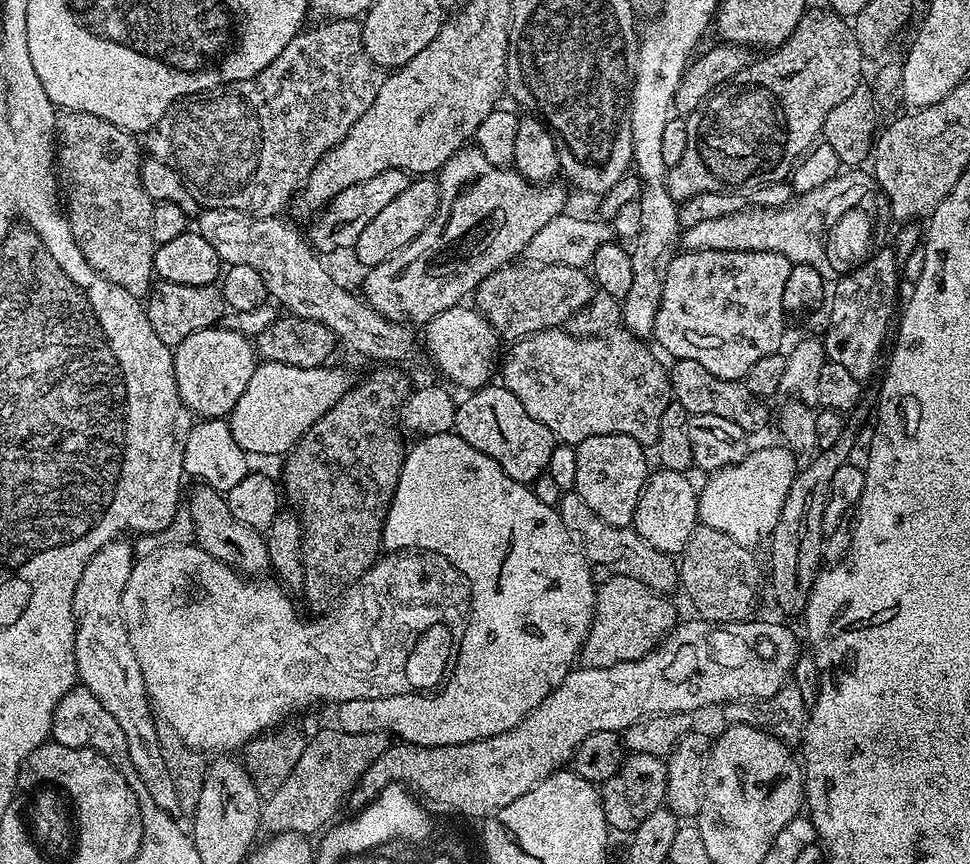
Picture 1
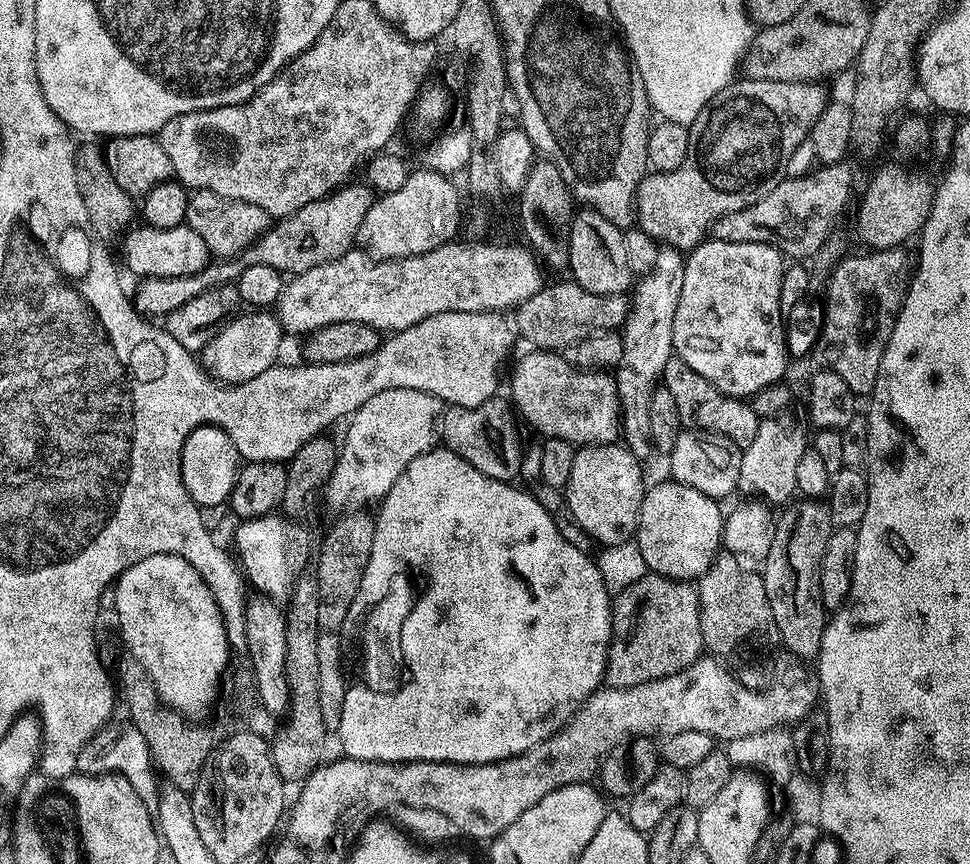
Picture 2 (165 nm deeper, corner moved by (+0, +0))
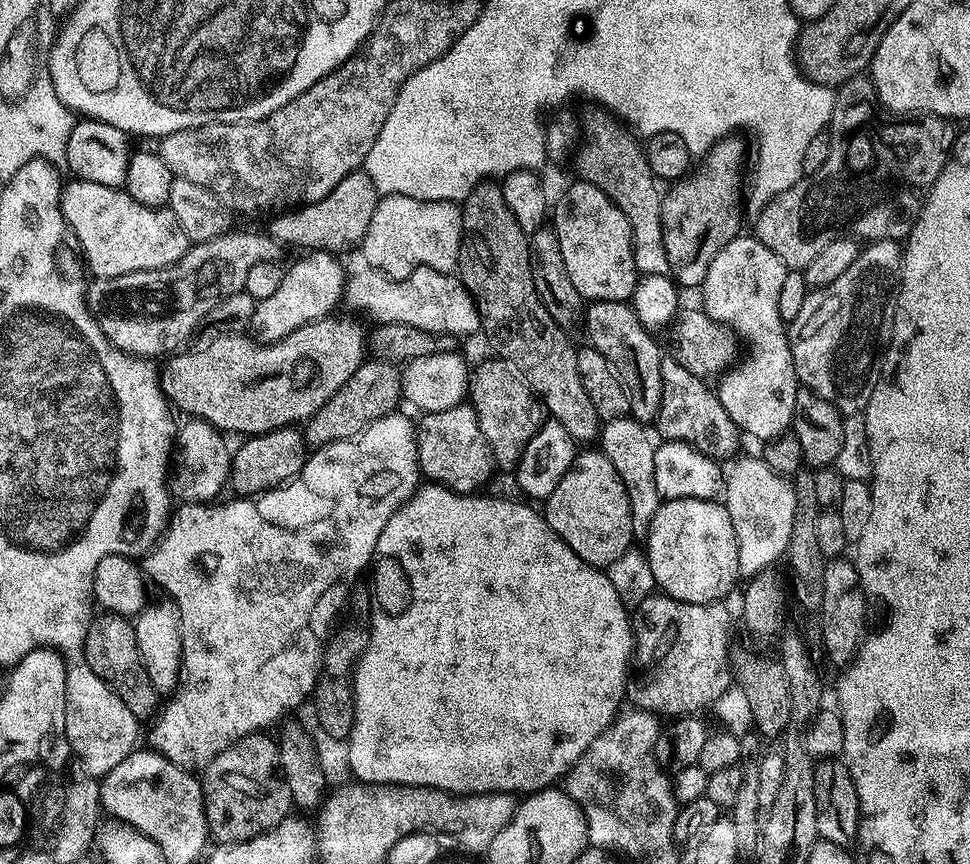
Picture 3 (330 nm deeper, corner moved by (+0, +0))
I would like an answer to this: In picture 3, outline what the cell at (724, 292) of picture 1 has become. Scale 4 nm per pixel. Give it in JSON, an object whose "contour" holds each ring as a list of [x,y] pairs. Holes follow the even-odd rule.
{"contour":[[[741,234],[735,236],[718,254],[706,270],[706,276],[702,285],[704,292],[704,303],[702,309],[710,319],[727,326],[737,337],[745,336],[749,340],[748,353],[744,356],[744,361],[733,363],[719,377],[720,388],[718,395],[722,406],[726,406],[726,414],[734,418],[734,422],[740,428],[741,433],[753,436],[759,442],[775,440],[792,427],[792,415],[794,414],[794,398],[798,381],[794,362],[790,354],[788,345],[788,334],[786,322],[779,316],[779,295],[782,289],[782,282],[785,281],[789,268],[762,242],[752,234]]]}

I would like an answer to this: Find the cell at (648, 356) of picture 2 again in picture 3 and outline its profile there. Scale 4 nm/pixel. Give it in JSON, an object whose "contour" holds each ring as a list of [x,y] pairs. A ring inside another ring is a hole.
{"contour":[[[623,416],[607,421],[598,433],[601,452],[606,458],[610,458],[614,470],[618,470],[618,478],[622,478],[622,486],[626,486],[632,515],[632,535],[636,538],[647,535],[648,526],[662,503],[662,497],[654,480],[656,444],[655,441],[652,442],[648,428],[640,432],[643,426],[645,425],[641,421],[630,416]]]}

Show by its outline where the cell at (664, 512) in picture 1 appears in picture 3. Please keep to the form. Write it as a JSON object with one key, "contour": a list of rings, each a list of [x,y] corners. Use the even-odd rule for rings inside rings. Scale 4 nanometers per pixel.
{"contour":[[[678,497],[676,500],[665,499],[648,526],[646,542],[648,542],[646,555],[650,570],[653,571],[656,588],[659,589],[663,595],[674,598],[675,600],[690,602],[691,604],[715,604],[725,599],[724,595],[735,586],[736,579],[741,579],[742,573],[740,570],[740,563],[738,562],[738,538],[734,534],[734,522],[730,522],[730,514],[724,509],[723,503],[721,503],[719,499],[699,500],[694,497]]]}

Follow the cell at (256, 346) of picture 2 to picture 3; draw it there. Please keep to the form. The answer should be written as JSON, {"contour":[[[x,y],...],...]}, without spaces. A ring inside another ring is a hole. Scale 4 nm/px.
{"contour":[[[319,250],[309,251],[301,260],[287,265],[281,284],[270,298],[259,301],[252,315],[252,324],[261,341],[275,342],[286,338],[294,330],[312,324],[315,320],[325,319],[332,307],[341,301],[346,272],[340,269],[340,264],[331,252]]]}

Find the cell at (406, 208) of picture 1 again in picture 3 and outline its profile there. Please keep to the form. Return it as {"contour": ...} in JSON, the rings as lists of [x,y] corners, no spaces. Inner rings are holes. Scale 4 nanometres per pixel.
{"contour":[[[381,195],[358,252],[372,263],[369,265],[373,269],[390,279],[407,280],[410,273],[419,268],[451,273],[457,267],[463,238],[464,213],[459,203]]]}

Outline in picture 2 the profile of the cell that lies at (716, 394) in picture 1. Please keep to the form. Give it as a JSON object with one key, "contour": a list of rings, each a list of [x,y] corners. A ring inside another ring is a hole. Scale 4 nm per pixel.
{"contour":[[[673,355],[672,360],[666,362],[662,386],[670,390],[670,395],[674,397],[674,403],[678,405],[681,425],[685,429],[721,436],[736,444],[741,450],[748,448],[750,442],[754,442],[754,434],[758,434],[758,426],[762,418],[754,411],[751,403],[739,396],[727,396],[706,378],[702,378],[698,370],[690,370],[690,366],[686,366],[682,357]]]}

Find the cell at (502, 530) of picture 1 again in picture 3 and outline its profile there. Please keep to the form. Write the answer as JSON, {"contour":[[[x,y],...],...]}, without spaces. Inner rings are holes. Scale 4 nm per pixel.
{"contour":[[[428,482],[417,487],[416,491],[397,508],[396,513],[386,522],[382,534],[378,534],[376,543],[376,555],[372,557],[370,573],[372,572],[372,603],[374,611],[372,613],[372,629],[366,650],[356,661],[355,669],[350,677],[352,681],[352,729],[346,741],[348,747],[348,764],[352,767],[352,772],[357,781],[366,784],[413,784],[423,788],[438,788],[444,792],[454,792],[457,794],[476,795],[482,792],[511,792],[513,794],[531,794],[541,792],[543,788],[551,788],[561,778],[567,776],[568,772],[582,758],[582,754],[602,734],[612,725],[622,705],[626,700],[626,685],[630,675],[630,661],[634,651],[634,637],[632,635],[632,621],[629,609],[618,596],[618,591],[614,590],[613,583],[610,582],[607,571],[596,568],[593,564],[587,564],[544,520],[539,511],[536,512],[531,503],[523,502],[519,504],[519,499],[504,499],[503,496],[491,496],[489,494],[465,494],[463,492],[453,492],[452,489],[444,487],[439,482]]]}

